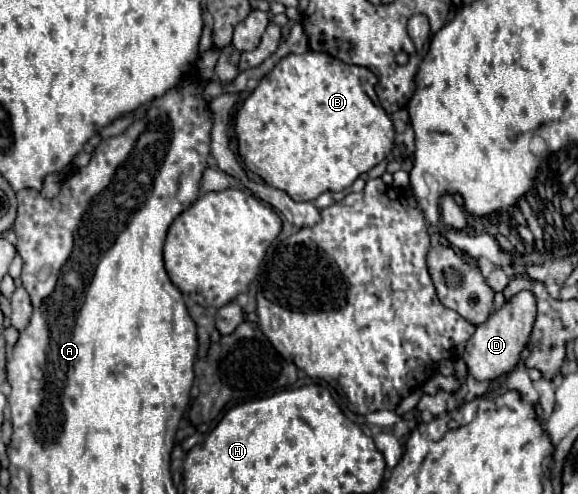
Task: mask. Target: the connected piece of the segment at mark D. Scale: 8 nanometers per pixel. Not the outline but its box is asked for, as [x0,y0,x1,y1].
[463,291,537,381]

